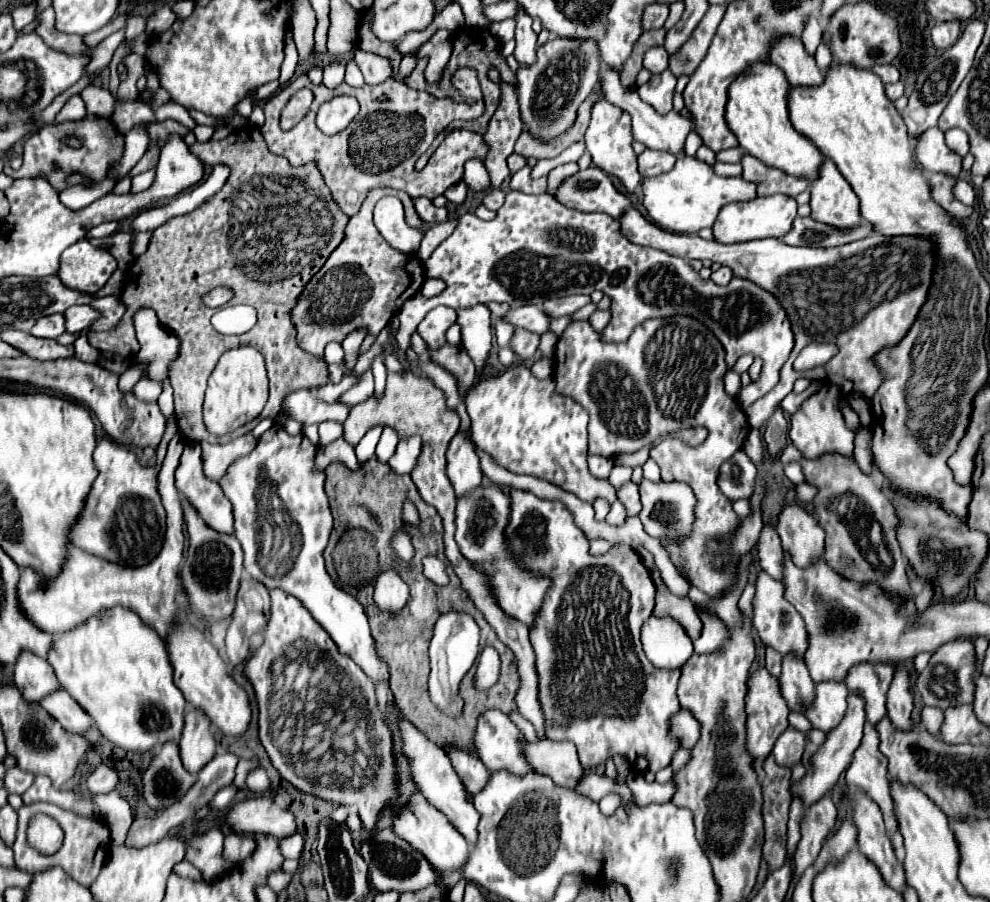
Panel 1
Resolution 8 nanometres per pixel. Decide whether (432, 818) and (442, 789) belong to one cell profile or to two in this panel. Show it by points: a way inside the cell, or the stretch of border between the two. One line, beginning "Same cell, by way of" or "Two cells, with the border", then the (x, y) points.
Two cells, with the border (420, 793), (423, 794), (431, 806), (445, 814), (451, 821), (451, 824), (465, 837), (471, 848)

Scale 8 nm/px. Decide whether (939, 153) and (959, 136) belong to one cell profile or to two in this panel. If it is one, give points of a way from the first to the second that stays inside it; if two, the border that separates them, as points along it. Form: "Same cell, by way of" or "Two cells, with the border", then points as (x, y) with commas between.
Two cells, with the border (944, 133), (945, 142), (947, 143), (947, 146), (955, 154), (958, 154), (962, 159)

